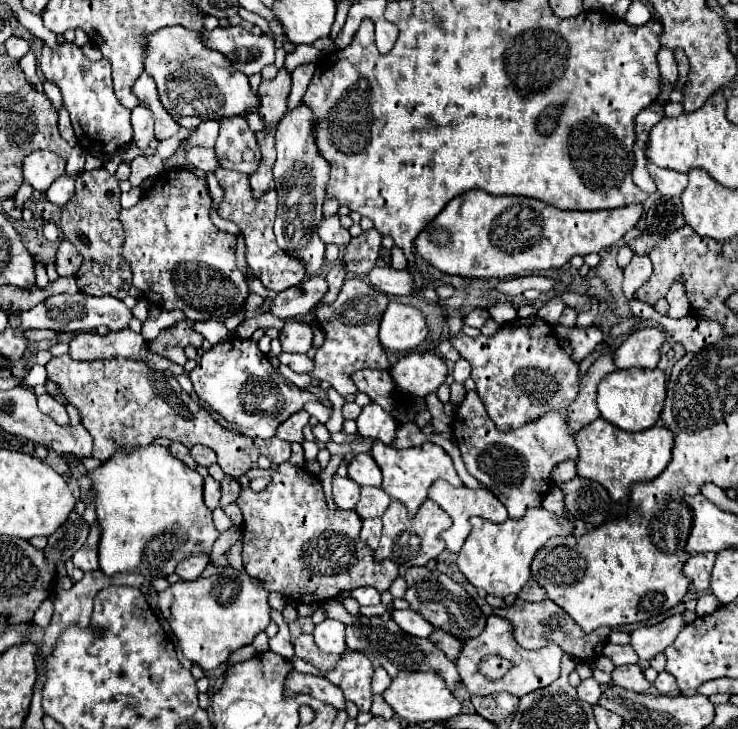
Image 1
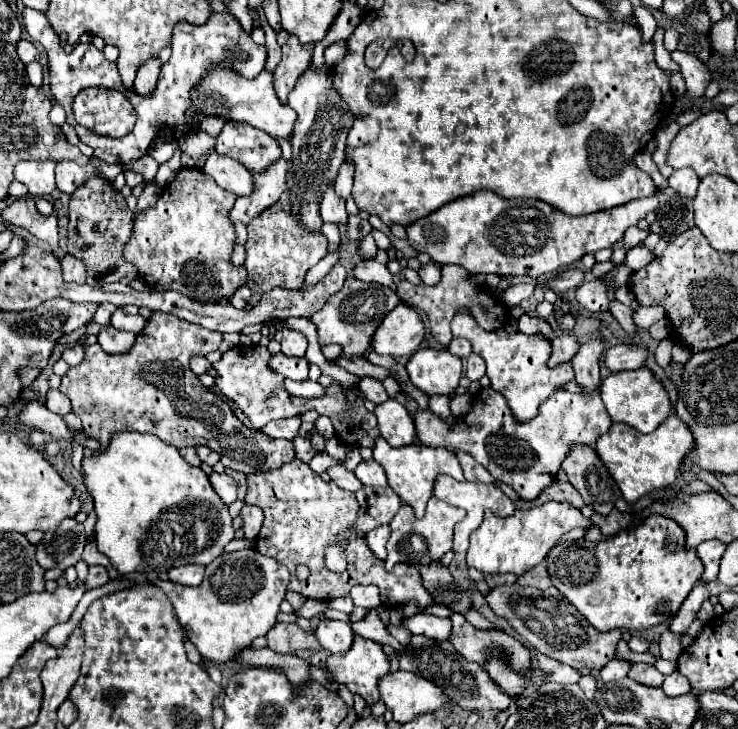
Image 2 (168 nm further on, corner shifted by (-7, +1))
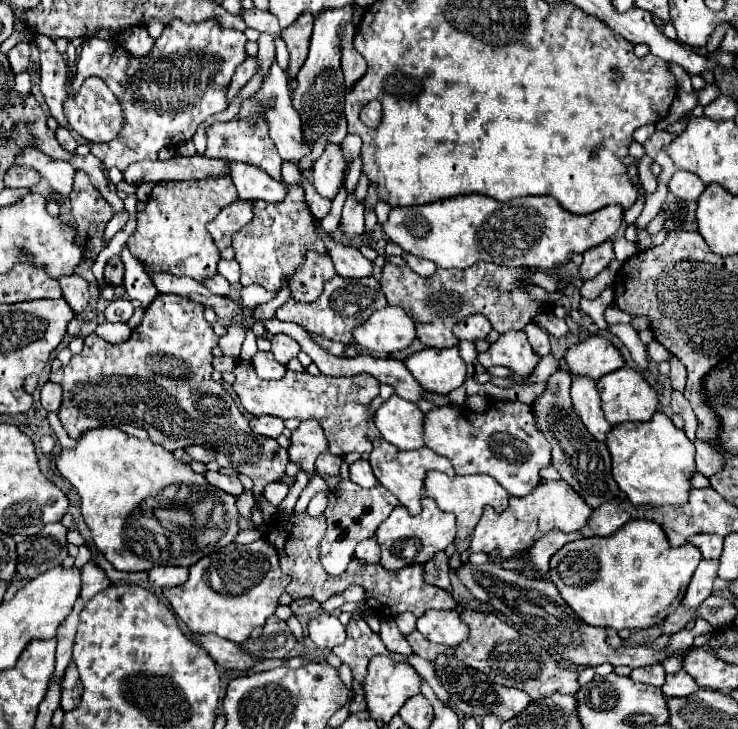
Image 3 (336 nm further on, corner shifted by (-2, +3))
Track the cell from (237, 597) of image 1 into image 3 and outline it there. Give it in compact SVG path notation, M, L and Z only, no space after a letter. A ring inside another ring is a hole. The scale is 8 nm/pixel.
M259 539L249 545L231 543L203 557L189 569L189 579L183 585L163 589L163 595L193 633L217 633L227 641L243 643L255 627L263 627L267 617L275 613L277 599L287 585L289 577L279 567L275 547Z

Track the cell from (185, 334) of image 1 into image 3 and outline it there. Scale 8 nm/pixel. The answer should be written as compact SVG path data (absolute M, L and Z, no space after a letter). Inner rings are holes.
M157 295L157 299L147 307L145 317L139 327L133 329L131 337L119 345L111 345L99 335L91 333L85 337L83 351L73 355L67 365L59 371L51 371L49 379L63 387L63 403L59 409L59 419L71 439L79 439L81 433L107 427L107 425L135 425L149 433L151 441L167 451L183 449L187 445L205 445L215 451L219 467L231 467L253 479L253 489L263 493L265 485L279 481L285 475L285 465L289 455L275 439L255 435L249 429L249 421L243 417L231 393L211 379L213 373L213 347L217 345L217 335L213 327L203 317L203 307L191 299L179 295Z

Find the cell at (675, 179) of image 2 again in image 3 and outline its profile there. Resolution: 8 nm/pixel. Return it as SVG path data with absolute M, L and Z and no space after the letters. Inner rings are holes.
M675 171L669 183L669 191L683 201L699 201L701 193L705 191L705 183L687 171Z

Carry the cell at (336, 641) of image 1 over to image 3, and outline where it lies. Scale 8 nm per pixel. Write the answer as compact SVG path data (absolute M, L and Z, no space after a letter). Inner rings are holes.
M319 613L319 615L315 615L309 621L307 629L309 629L309 637L321 649L327 649L327 651L331 651L335 645L341 645L343 639L345 639L345 627L331 613Z

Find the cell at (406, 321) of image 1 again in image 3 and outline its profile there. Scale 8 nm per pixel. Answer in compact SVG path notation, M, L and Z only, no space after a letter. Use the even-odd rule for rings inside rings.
M383 307L353 331L353 341L367 353L401 351L409 347L413 339L413 321L401 307Z

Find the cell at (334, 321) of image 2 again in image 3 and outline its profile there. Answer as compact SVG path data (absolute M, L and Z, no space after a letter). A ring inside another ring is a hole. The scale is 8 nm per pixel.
M335 275L325 283L323 295L315 303L299 303L297 299L289 299L283 307L277 311L279 321L291 321L301 325L305 331L323 335L333 341L341 341L343 345L351 343L351 331L365 323L369 315L377 309L383 309L387 305L385 295L379 287L379 281L375 277L363 277L363 279L345 279Z

